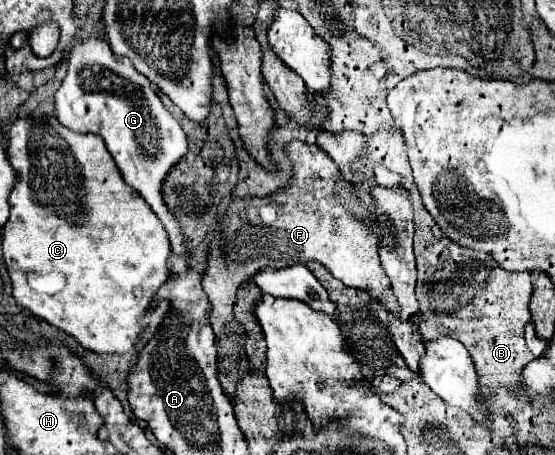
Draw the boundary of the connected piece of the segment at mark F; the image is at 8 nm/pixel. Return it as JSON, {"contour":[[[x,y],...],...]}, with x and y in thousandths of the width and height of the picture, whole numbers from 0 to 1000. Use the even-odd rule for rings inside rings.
{"contour":[[[523,310],[515,336],[530,363],[530,402],[486,433],[418,442],[396,512],[378,543],[375,596],[364,631],[382,666],[382,719],[393,758],[393,833],[404,864],[422,877],[432,829],[450,815],[443,776],[440,719],[422,697],[422,666],[429,631],[454,609],[468,587],[519,587],[530,578],[573,574],[623,631],[667,644],[703,692],[721,692],[721,670],[703,635],[692,587],[685,582],[685,538],[710,538],[703,481],[681,468],[674,433],[652,407],[623,398],[595,349],[595,341],[569,314]]]}

